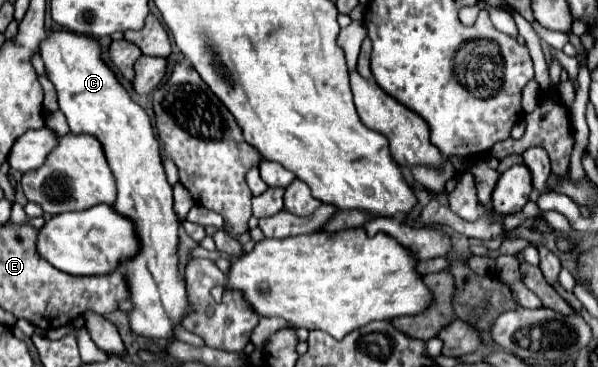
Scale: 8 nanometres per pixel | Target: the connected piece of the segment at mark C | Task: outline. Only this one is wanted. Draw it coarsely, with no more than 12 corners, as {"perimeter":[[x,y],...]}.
{"perimeter":[[97,38],[39,50],[71,132],[103,144],[113,208],[141,252],[121,264],[131,330],[169,338],[187,312],[179,218],[145,110]]}

